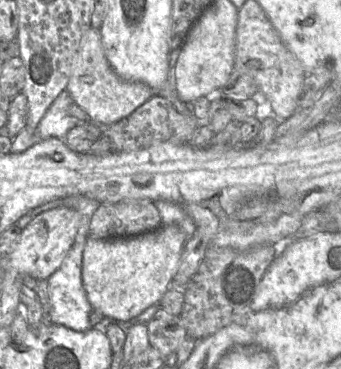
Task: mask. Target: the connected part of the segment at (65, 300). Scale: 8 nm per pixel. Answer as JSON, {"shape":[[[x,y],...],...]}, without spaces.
{"shape":[[[89,223],[86,224],[83,235],[81,235],[81,232],[77,232],[75,242],[61,266],[48,278],[52,304],[51,323],[63,325],[79,332],[84,332],[91,328],[89,315],[93,310],[82,283],[83,251],[88,239]]]}

